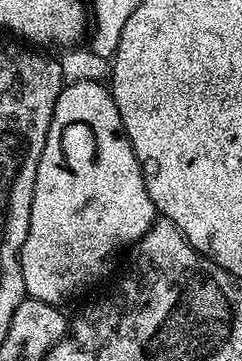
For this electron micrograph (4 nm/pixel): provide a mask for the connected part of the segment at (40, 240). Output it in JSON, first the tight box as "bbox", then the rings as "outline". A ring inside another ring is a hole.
{"bbox":[20,83,157,305],"outline":[[[65,83],[58,94],[50,130],[46,134],[46,146],[38,162],[34,198],[30,206],[30,226],[20,251],[20,273],[25,293],[33,300],[63,305],[63,300],[71,292],[78,291],[91,276],[103,270],[104,263],[119,248],[127,249],[141,240],[157,215],[111,91],[103,83]]]}

